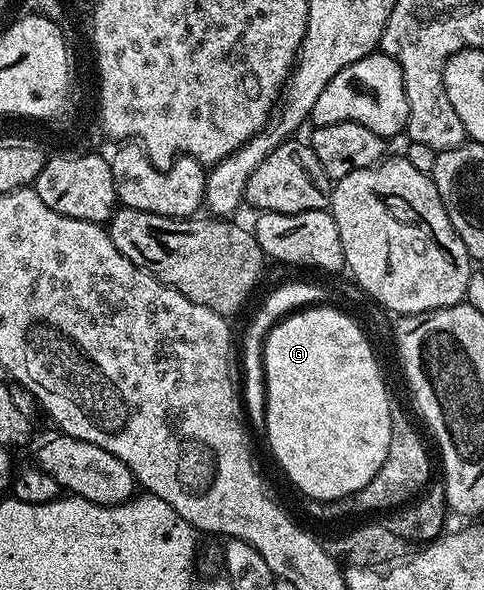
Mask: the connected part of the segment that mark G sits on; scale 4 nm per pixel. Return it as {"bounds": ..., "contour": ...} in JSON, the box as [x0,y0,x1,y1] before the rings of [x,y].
{"bounds":[263,305,393,500],"contour":[[[314,305],[288,315],[272,327],[263,345],[263,371],[266,375],[266,432],[265,439],[279,462],[279,467],[291,478],[291,483],[299,491],[308,495],[308,500],[347,499],[354,496],[381,469],[385,457],[389,453],[389,437],[391,436],[391,408],[393,400],[387,392],[388,380],[379,367],[379,360],[368,332],[354,318],[351,319],[343,311],[332,305]]]}

